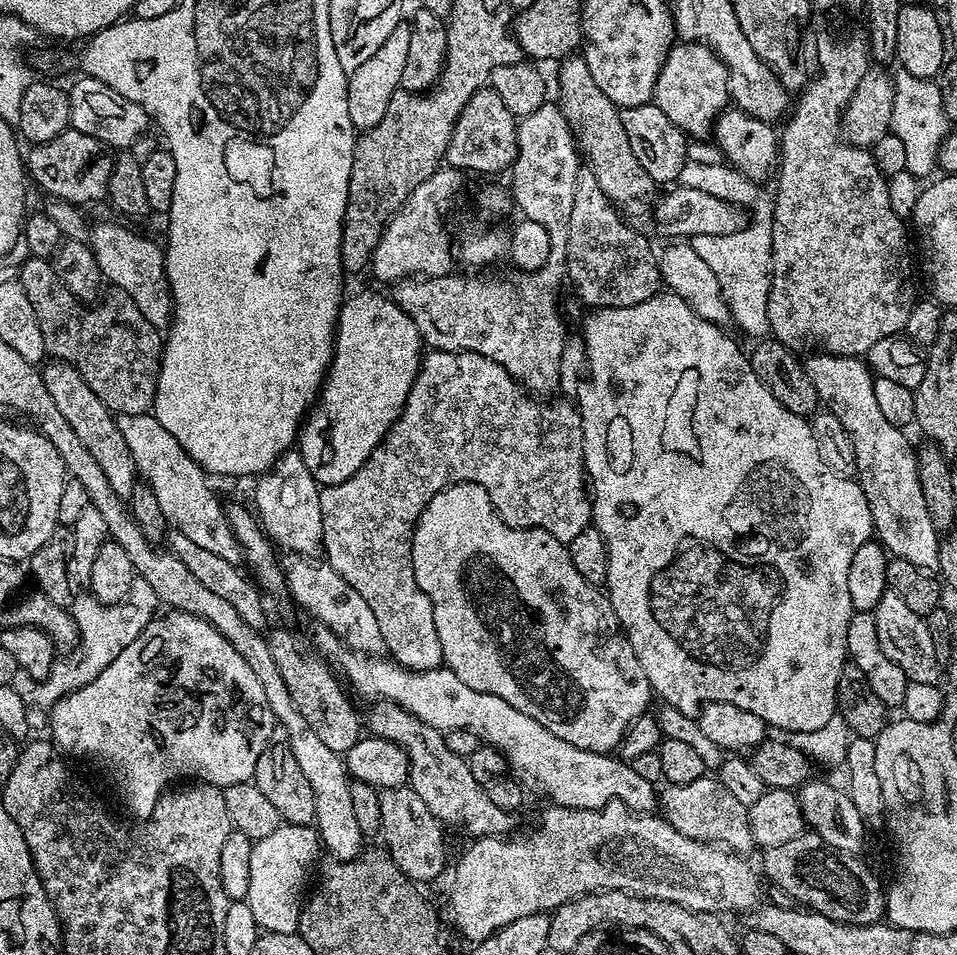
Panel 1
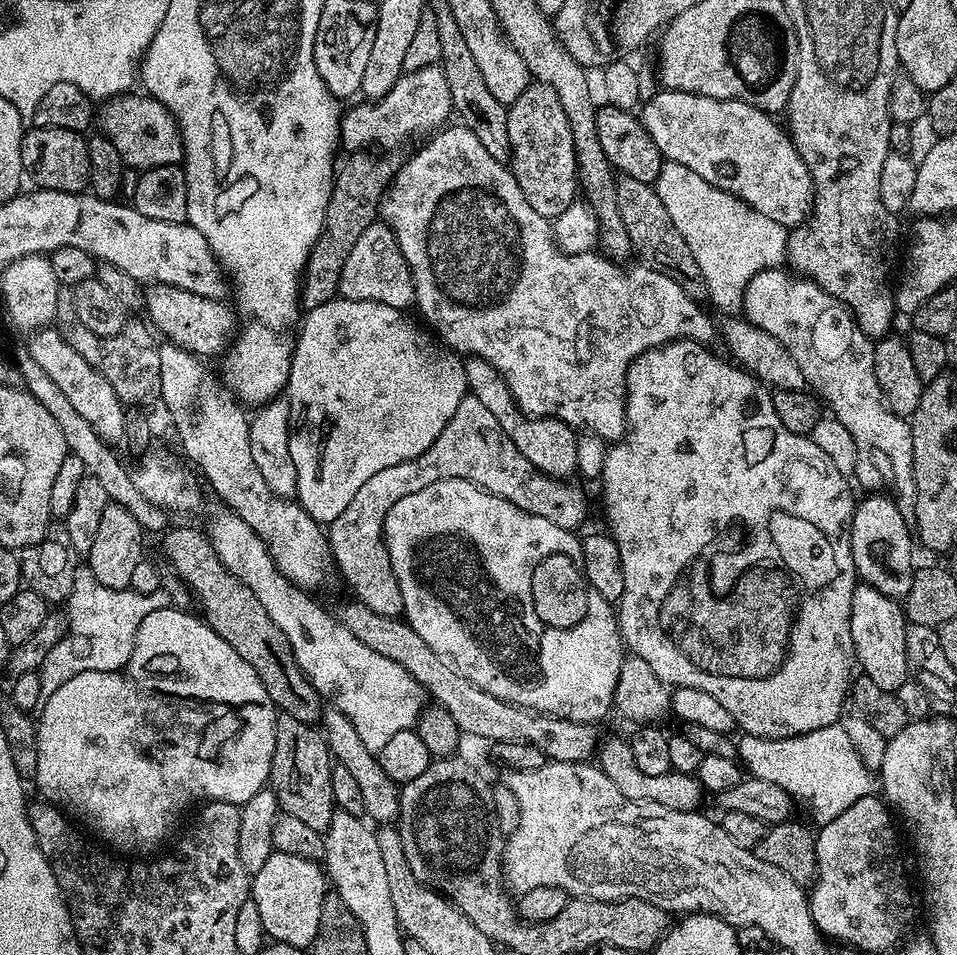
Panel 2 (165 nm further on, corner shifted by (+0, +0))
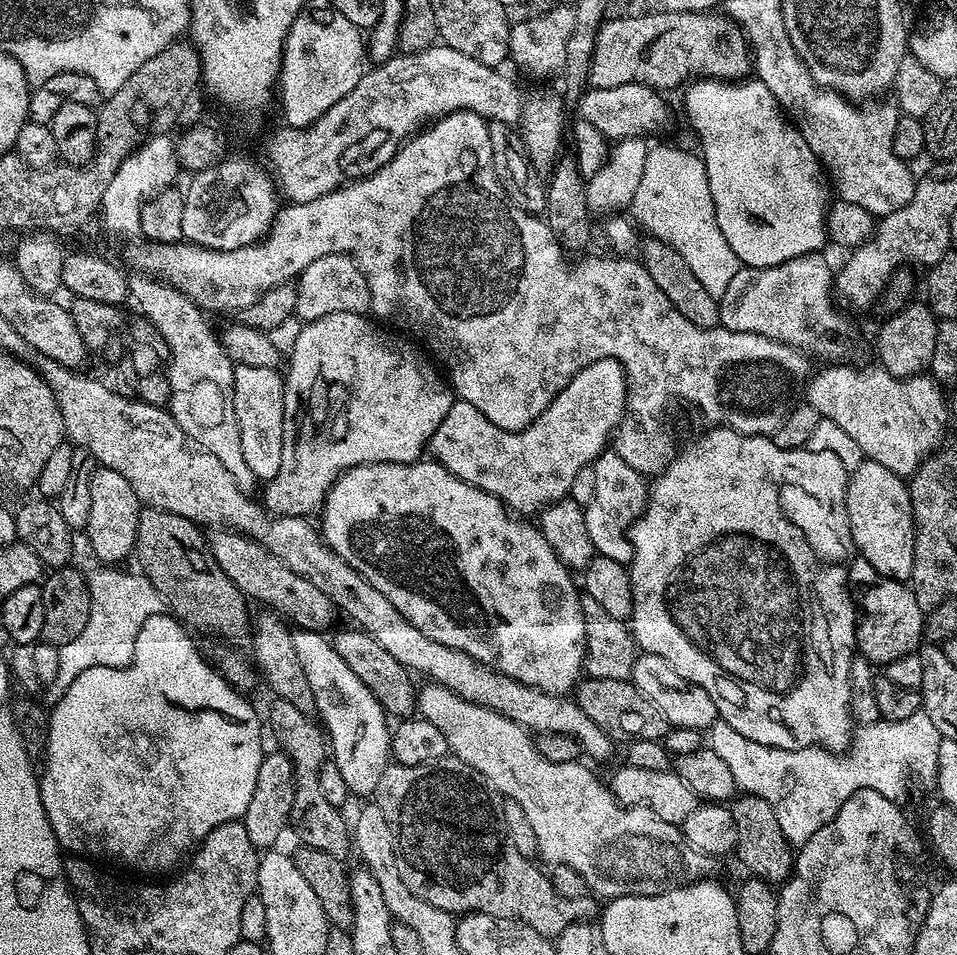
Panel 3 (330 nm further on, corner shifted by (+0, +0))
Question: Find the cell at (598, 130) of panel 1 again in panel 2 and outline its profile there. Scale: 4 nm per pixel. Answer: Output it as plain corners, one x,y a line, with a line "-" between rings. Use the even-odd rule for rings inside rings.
621,175
616,181
616,193
618,210
622,214
626,234
630,234
635,255
643,263
672,276
674,282
678,282
678,286
686,290
691,300
703,301
708,295
706,278
702,278
702,269
699,268
690,246
686,246
686,238
682,238
674,222
670,222
670,214
666,214
666,206
662,206
662,198
658,198
655,187
646,182
638,182
638,178

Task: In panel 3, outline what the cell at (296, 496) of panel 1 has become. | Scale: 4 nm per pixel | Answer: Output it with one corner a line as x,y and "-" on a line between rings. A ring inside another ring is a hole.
234,367
234,414
238,414
238,430
242,434
242,454
257,481
267,482
282,466
284,446
284,376
275,368

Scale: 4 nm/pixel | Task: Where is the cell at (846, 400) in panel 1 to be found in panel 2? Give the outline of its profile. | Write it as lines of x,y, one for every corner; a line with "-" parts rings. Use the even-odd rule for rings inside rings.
783,267
767,268
750,278
744,295
743,319
774,334
790,350
790,358
798,362
805,385
823,401
831,416
850,430
854,446
858,446
855,483
868,488
864,490
883,490
895,500
902,515
915,517
912,425
905,417
894,414
884,400
874,374
873,337
860,329
851,308
834,298
834,294
822,290
806,276
784,271

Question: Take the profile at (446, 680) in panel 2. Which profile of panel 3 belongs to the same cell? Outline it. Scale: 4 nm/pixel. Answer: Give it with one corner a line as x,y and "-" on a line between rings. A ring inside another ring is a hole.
212,530
207,533
207,537
218,566
222,566
230,582
234,582
249,601
261,600
264,606
279,612
297,629
306,632
324,632
335,622
338,609
330,597
322,594
314,582
290,570
290,566
270,554
270,550
266,550
257,540
231,530

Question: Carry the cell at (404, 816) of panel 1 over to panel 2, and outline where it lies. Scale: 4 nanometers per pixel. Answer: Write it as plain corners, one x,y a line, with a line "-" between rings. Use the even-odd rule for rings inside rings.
328,706
321,711
318,724
333,761
339,767
350,770
350,775
357,780
358,787
362,789
363,815
373,816
378,822
377,825
380,826
388,826
399,821
401,785
395,784
390,774
382,770
377,753
366,750
366,746
362,746
362,738
358,738
354,726
350,726
350,718
346,718
342,710

